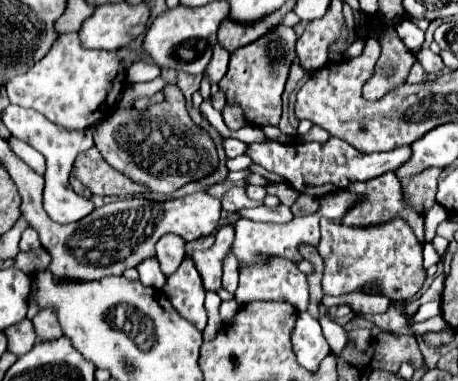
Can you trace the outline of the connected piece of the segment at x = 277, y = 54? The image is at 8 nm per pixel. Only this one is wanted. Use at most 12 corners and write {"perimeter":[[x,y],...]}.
{"perimeter":[[279,26],[231,54],[219,88],[249,124],[277,126],[297,56]]}

